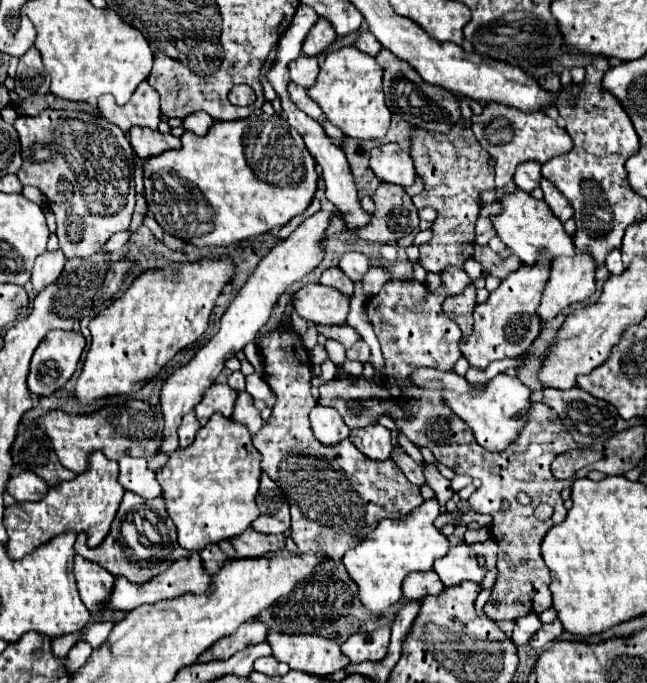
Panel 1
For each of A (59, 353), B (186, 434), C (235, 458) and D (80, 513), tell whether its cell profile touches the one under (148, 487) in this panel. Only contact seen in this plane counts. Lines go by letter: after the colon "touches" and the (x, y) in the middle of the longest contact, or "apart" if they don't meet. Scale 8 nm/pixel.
A: apart
B: apart
C: touches (158, 483)
D: touches (118, 476)

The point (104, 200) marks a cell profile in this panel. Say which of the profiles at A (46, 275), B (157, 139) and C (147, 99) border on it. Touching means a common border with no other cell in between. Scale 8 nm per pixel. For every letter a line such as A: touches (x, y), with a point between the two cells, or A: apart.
A: touches (63, 253)
B: touches (132, 147)
C: touches (112, 123)

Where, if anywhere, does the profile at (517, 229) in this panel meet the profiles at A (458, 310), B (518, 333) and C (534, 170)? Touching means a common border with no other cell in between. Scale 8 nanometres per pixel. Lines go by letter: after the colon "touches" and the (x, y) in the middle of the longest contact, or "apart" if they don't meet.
A: apart
B: touches (537, 258)
C: touches (523, 189)

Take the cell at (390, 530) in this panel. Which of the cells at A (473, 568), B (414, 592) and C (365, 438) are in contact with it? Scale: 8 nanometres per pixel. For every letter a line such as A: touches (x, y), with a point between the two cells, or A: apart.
A: touches (440, 557)
B: touches (411, 573)
C: apart

